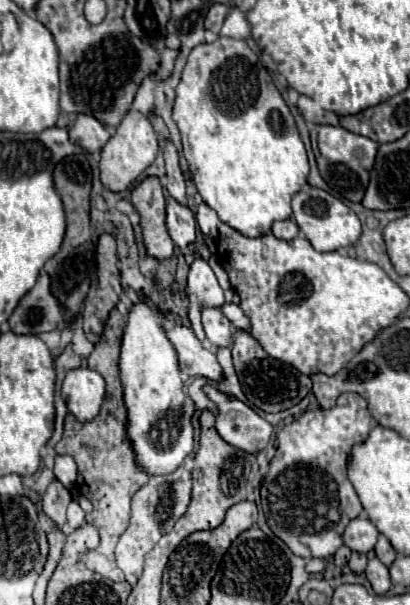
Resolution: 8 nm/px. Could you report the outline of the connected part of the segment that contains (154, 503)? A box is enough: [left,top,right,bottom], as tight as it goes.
[115,466,191,584]

